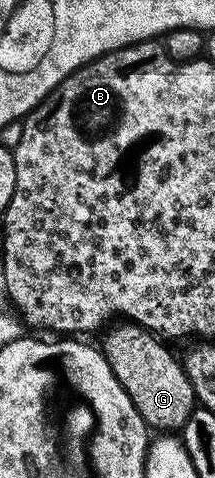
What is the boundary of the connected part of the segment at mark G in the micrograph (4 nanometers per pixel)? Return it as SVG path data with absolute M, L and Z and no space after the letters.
M128 321L113 326L102 334L103 343L99 345L112 373L152 430L159 429L163 433L179 431L197 405L194 388L185 373L184 364L178 357L176 359L158 336L145 327Z

